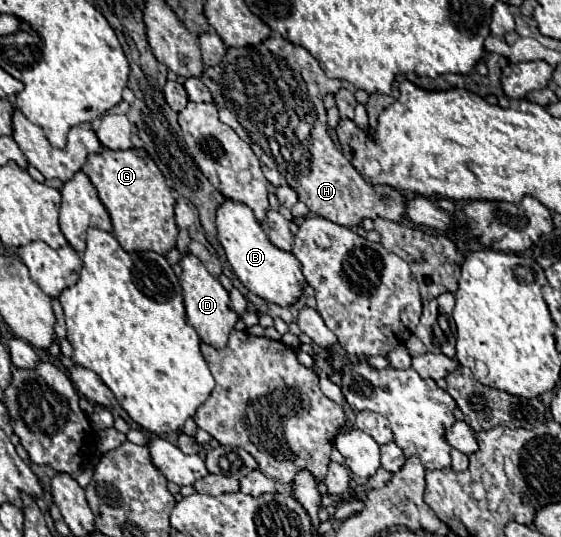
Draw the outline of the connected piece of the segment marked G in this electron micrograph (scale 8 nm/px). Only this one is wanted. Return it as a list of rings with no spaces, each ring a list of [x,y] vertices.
[[[103,147],[101,153],[91,153],[83,165],[83,173],[95,185],[101,203],[113,221],[113,235],[125,251],[155,251],[167,255],[175,247],[177,225],[173,217],[175,199],[167,187],[165,175],[145,149],[113,151]]]

